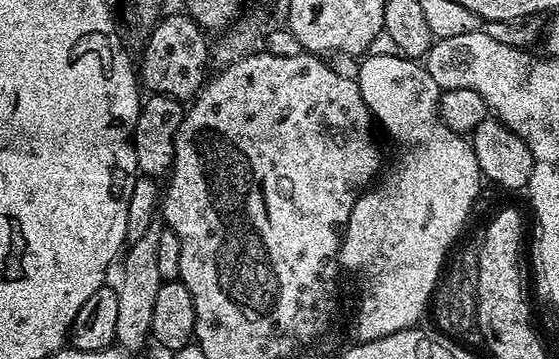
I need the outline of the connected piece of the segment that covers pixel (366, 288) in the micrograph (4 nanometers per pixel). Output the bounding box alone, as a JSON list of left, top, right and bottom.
[337,51,483,342]

